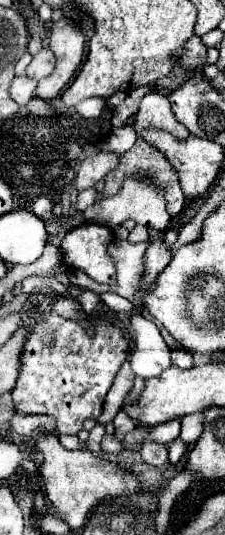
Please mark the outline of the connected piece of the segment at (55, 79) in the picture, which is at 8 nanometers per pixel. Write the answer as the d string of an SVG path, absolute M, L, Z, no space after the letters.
M61 19L53 23L51 35L49 35L49 49L57 57L57 65L53 73L39 81L35 95L49 101L61 95L61 91L67 87L71 77L75 75L77 67L83 61L85 51L85 37L81 29L71 19Z

